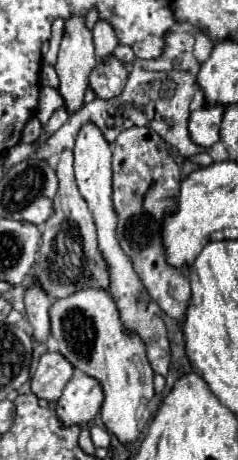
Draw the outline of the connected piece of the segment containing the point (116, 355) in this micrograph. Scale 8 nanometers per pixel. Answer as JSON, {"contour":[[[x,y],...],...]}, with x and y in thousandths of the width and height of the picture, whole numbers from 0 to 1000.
{"contour":[[[349,626],[282,648],[223,657],[206,674],[214,730],[248,743],[248,765],[298,783],[298,791],[424,830],[441,870],[424,887],[424,909],[441,930],[492,948],[508,965],[567,961],[618,917],[634,913],[626,874],[643,865],[643,809],[618,791],[609,757],[517,722],[500,704],[500,674],[466,652],[450,630]]]}

